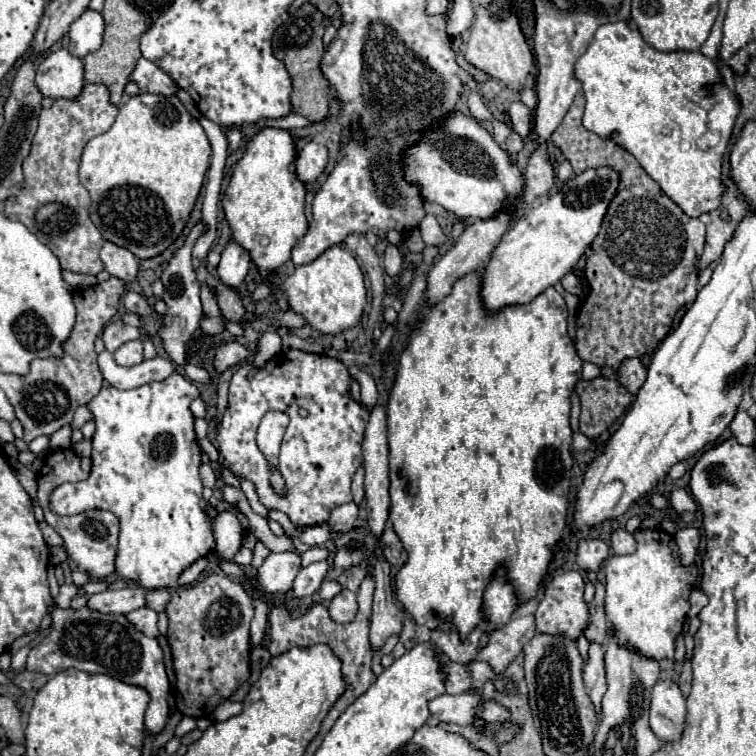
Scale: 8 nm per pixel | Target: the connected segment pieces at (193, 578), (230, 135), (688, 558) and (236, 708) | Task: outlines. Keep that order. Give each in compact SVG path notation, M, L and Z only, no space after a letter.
M198 561L198 563L192 563L182 575L180 575L180 585L192 585L198 581L200 573L204 569L204 563Z
M230 127L230 129L226 131L226 139L228 139L228 151L230 151L230 153L232 153L232 151L236 151L236 149L240 147L242 137L244 137L244 133L242 133L242 129L240 129L240 127Z
M680 529L676 535L676 545L680 551L680 561L682 565L692 565L694 557L696 557L696 547L700 543L700 533L696 529Z
M224 701L220 703L220 707L216 707L216 711L212 713L214 721L224 721L230 719L232 715L238 715L242 711L242 703L232 703L232 701Z

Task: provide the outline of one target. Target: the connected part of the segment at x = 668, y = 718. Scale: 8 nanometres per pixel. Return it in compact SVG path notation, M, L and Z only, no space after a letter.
M672 679L658 681L652 689L650 729L664 743L680 739L686 727L686 703Z

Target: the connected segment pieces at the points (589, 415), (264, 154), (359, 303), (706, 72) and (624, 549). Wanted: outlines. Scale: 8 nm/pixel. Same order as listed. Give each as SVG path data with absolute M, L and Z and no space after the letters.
M596 377L592 381L578 381L576 393L580 395L580 431L596 439L604 435L608 425L624 413L634 401L634 395L618 383L618 379Z
M262 129L250 139L242 159L236 163L228 187L222 197L222 209L232 229L232 237L242 245L262 277L290 261L290 253L298 239L306 235L308 221L304 215L306 187L294 171L296 147L284 129Z
M340 245L330 247L312 263L300 265L294 269L292 275L284 281L284 291L288 295L288 305L298 315L304 315L306 323L318 333L342 333L354 327L364 311L366 305L366 285L360 265Z
M618 21L598 27L588 51L576 61L576 77L586 95L586 129L602 139L612 137L616 145L632 153L642 169L686 215L700 217L720 207L726 191L722 183L722 159L740 113L740 97L726 87L716 61L704 57L700 51L660 53L642 39L640 31Z
M620 529L612 533L612 541L610 541L610 549L614 555L630 555L636 551L636 541L634 535L630 535L628 531Z

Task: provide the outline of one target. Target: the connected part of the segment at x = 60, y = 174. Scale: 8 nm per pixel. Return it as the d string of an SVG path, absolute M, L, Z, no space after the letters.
M86 83L76 99L56 99L50 109L42 109L30 155L24 159L26 185L16 197L4 203L4 215L24 223L42 243L50 245L62 269L74 273L98 275L104 269L98 255L104 239L90 221L90 195L78 179L78 165L84 145L92 137L108 131L116 113L118 109L110 103L108 89L92 83Z

